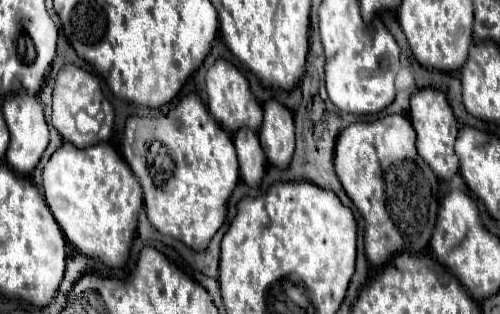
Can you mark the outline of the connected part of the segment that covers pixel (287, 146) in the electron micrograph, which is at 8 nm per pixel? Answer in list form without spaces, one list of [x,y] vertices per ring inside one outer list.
[[[277,99],[265,101],[263,111],[265,111],[265,117],[263,117],[263,125],[259,131],[263,151],[271,165],[285,169],[295,151],[293,115]]]

